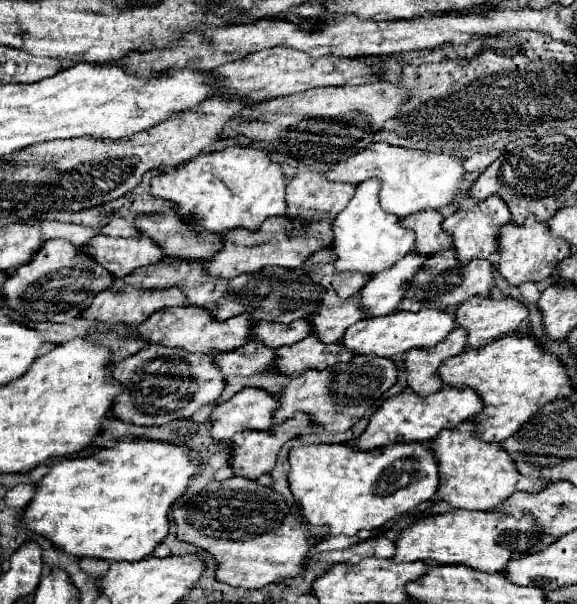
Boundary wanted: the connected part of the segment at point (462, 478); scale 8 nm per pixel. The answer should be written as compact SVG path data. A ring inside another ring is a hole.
M463 421L455 429L443 429L443 433L431 441L431 449L437 455L441 473L441 483L433 499L447 501L455 509L491 511L517 491L543 491L545 487L545 481L521 475L511 455L499 443L483 441L475 421Z

